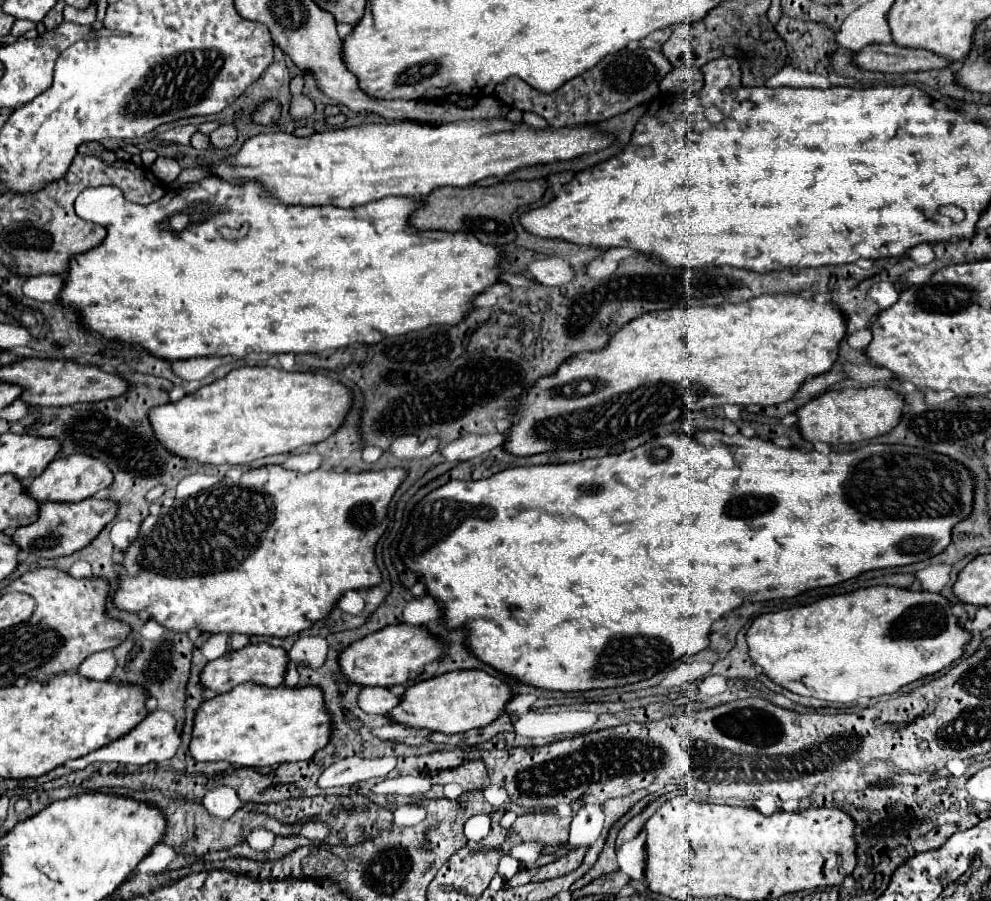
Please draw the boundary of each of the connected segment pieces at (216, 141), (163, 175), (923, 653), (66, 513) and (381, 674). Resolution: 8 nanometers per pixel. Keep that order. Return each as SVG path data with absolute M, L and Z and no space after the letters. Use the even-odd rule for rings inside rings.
M221 125L221 127L217 127L209 137L211 137L211 143L213 143L215 147L227 149L229 145L235 143L235 139L237 139L237 129L235 129L233 125Z
M157 157L157 161L153 163L151 171L153 171L165 185L169 185L169 183L173 183L173 181L179 177L181 167L179 167L177 161L171 159L171 157Z
M867 587L853 593L819 599L811 605L798 605L777 613L763 613L753 619L747 629L749 657L763 667L765 675L805 697L831 703L851 703L859 697L879 697L899 691L915 679L933 675L963 655L971 635L957 625L957 617L949 609L949 601L939 593L909 591L897 587Z
M91 497L79 503L41 503L37 521L15 529L11 539L15 545L19 545L23 553L45 557L45 559L63 557L63 555L71 555L83 549L85 545L89 545L113 517L115 517L115 503L107 499Z
M387 625L363 639L353 641L339 653L339 669L347 681L361 687L393 687L417 679L423 673L423 667L431 661L439 661L443 655L443 645L431 637L423 627L415 625Z

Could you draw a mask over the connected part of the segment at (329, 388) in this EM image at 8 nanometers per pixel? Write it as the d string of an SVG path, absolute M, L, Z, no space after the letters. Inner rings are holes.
M241 367L233 369L223 379L213 381L197 389L195 393L185 395L175 403L165 403L149 409L147 417L155 439L181 459L195 459L207 465L249 465L255 459L289 453L301 445L315 445L329 435L333 435L343 423L351 407L351 391L337 381L331 381L319 373L297 373L283 371L275 367Z

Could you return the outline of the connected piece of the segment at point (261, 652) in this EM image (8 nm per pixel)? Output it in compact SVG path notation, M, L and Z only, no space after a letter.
M267 643L247 645L239 651L229 651L223 657L209 661L199 675L199 683L205 689L217 691L217 693L227 693L239 683L255 683L255 685L265 685L265 687L277 687L283 683L287 663L289 663L287 653L281 647L271 647Z

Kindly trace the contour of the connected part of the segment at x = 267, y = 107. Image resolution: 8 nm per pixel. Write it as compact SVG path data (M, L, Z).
M269 101L261 107L257 107L255 111L255 123L259 125L269 125L269 121L277 121L279 119L279 113L281 113L281 107L277 101Z

